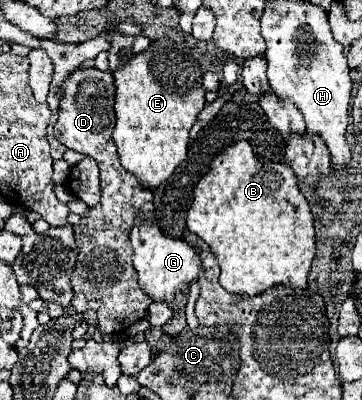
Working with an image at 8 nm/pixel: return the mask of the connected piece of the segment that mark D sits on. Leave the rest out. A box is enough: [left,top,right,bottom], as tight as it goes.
[53,68,153,336]

